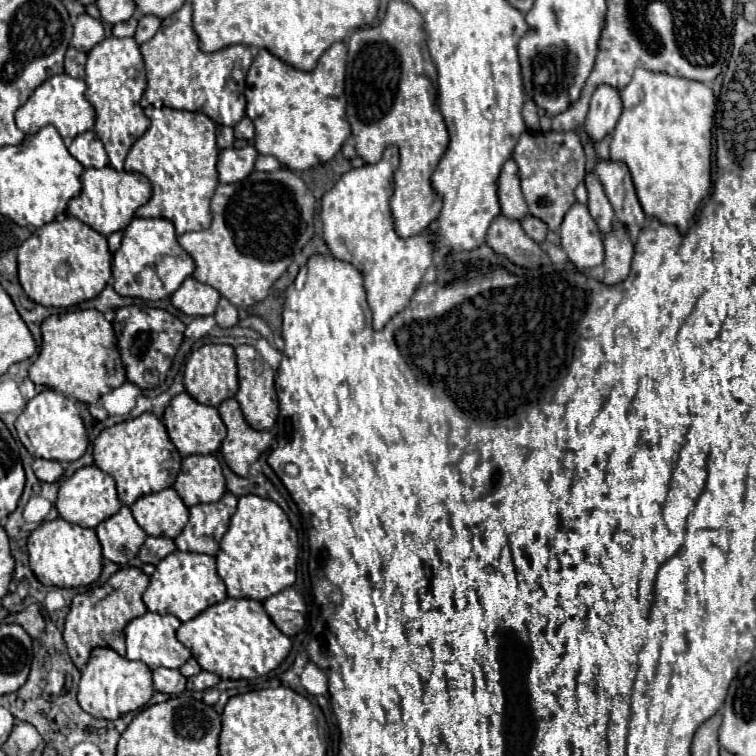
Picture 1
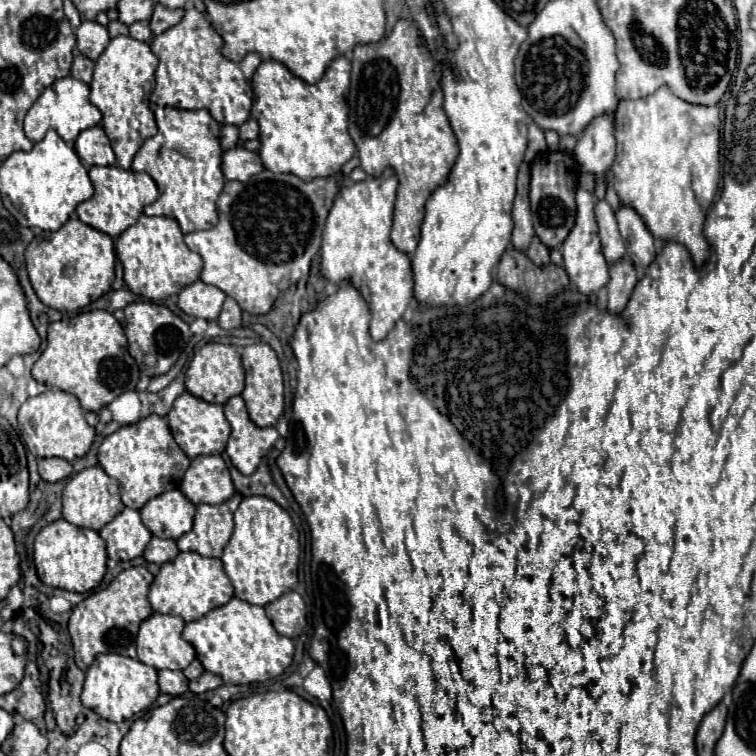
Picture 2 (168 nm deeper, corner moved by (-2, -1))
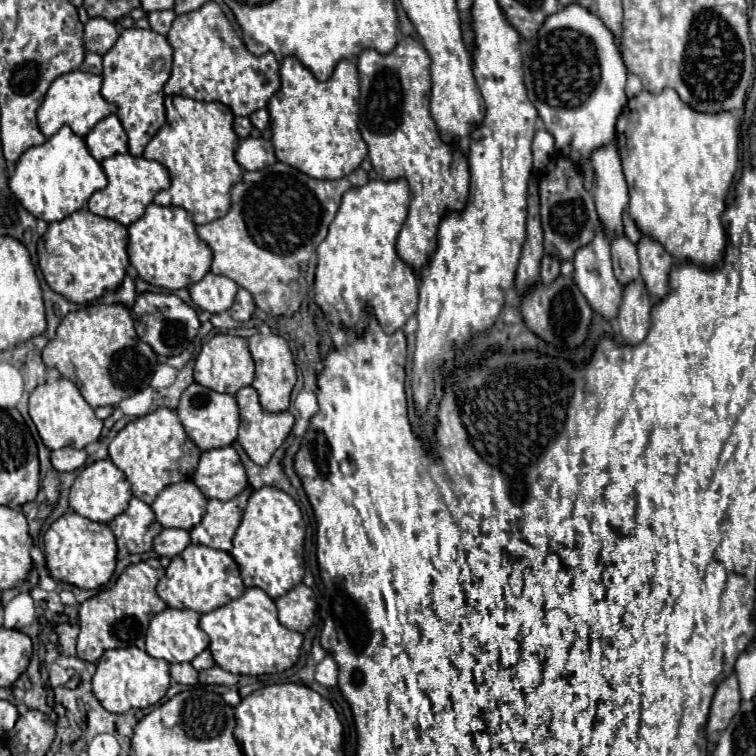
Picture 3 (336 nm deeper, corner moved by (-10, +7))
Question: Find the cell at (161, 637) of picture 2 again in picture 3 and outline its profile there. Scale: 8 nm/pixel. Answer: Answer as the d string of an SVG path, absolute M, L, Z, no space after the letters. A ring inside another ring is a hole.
M171 609L157 613L147 631L147 653L155 659L165 659L167 663L181 663L181 661L193 661L201 651L209 647L209 635L199 627L199 613L191 609Z

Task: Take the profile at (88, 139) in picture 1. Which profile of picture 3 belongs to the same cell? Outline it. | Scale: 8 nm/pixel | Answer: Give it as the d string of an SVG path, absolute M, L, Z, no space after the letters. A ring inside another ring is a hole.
M117 115L101 119L85 137L85 143L97 161L103 161L117 153L127 153L127 133Z

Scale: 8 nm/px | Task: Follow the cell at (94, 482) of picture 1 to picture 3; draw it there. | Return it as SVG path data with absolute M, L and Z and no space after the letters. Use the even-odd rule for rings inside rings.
M109 459L95 461L93 465L87 465L75 479L71 493L69 493L69 505L75 513L99 521L99 523L109 523L115 515L121 515L127 509L127 503L131 499L131 487L123 471L119 471Z

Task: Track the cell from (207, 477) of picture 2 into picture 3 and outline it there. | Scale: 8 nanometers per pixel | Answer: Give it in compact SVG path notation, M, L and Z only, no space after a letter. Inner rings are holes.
M231 445L201 453L193 481L207 499L219 501L229 501L247 487L245 469Z

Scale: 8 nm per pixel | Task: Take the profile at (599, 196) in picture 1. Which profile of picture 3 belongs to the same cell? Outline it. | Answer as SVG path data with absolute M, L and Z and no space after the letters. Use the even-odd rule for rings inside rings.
M613 237L611 239L611 255L613 255L613 271L619 281L619 285L629 285L639 277L639 257L637 247L625 237Z

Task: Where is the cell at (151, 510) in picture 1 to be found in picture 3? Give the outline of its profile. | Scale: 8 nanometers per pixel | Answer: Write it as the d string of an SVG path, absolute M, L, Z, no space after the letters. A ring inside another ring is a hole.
M181 481L165 487L151 507L163 527L189 531L201 523L205 505L207 497L199 491L199 487L195 487L193 481Z

